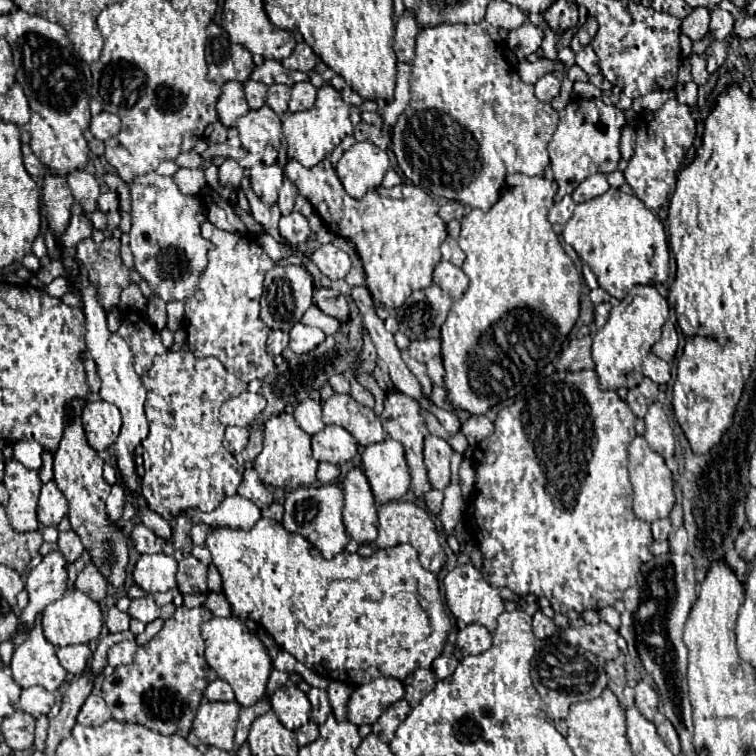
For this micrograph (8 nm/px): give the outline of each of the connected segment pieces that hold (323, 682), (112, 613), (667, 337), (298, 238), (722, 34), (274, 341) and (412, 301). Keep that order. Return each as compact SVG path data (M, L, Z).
M296 662L294 671L298 673L302 677L302 679L311 687L316 687L320 689L328 688L328 679L324 679L323 677L316 675L316 673L308 669L304 664Z
M110 607L108 615L106 615L106 625L110 629L110 633L118 633L118 631L126 631L130 625L130 615L122 613L118 607Z
M666 321L664 327L662 327L662 337L658 343L654 343L652 351L654 355L658 355L660 359L664 361L672 361L674 359L674 353L676 353L676 347L678 347L678 333L676 333L676 327L672 321Z
M292 211L290 215L280 217L280 235L290 245L306 243L308 237L310 237L310 223L308 223L308 219L302 213Z
M714 9L710 19L710 33L716 41L726 41L734 31L734 17L728 11Z
M272 331L268 337L268 353L272 355L282 355L282 351L288 347L288 333L286 331Z
M438 285L414 291L398 309L400 331L408 339L440 337L440 327L446 321L452 299Z

